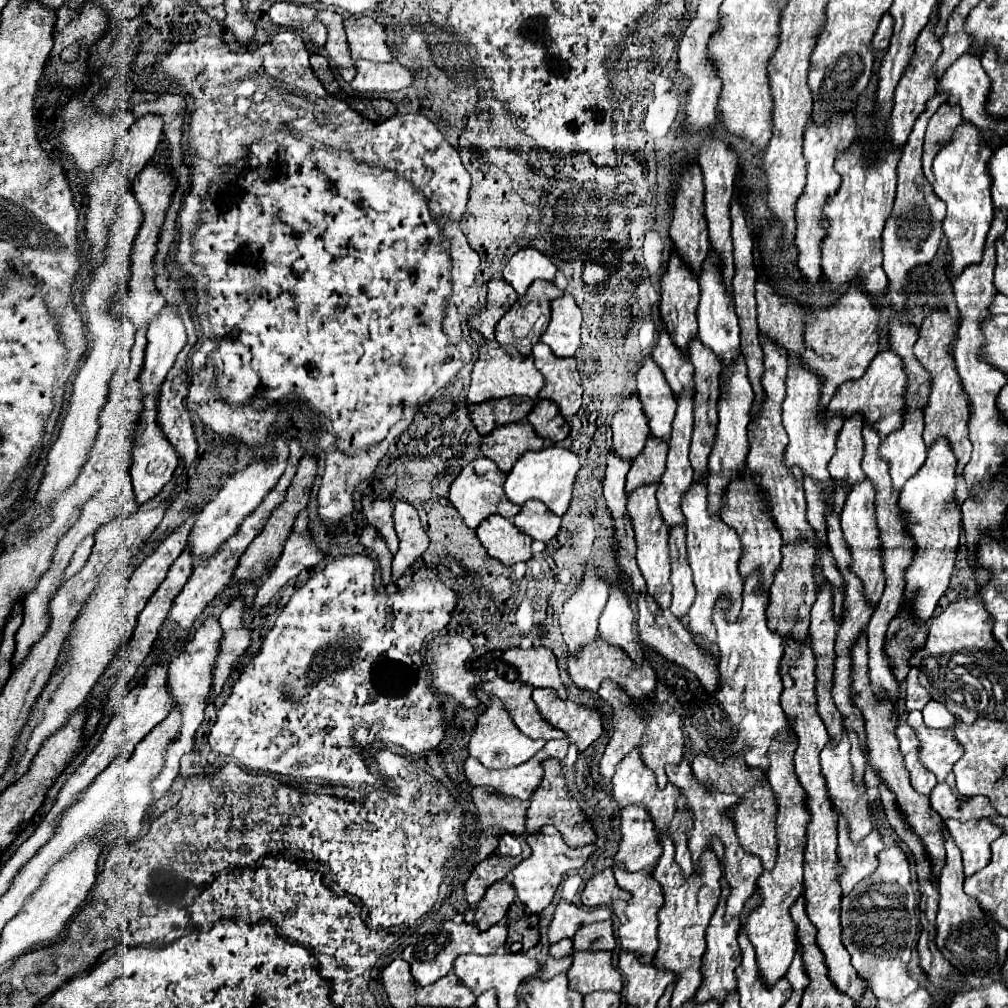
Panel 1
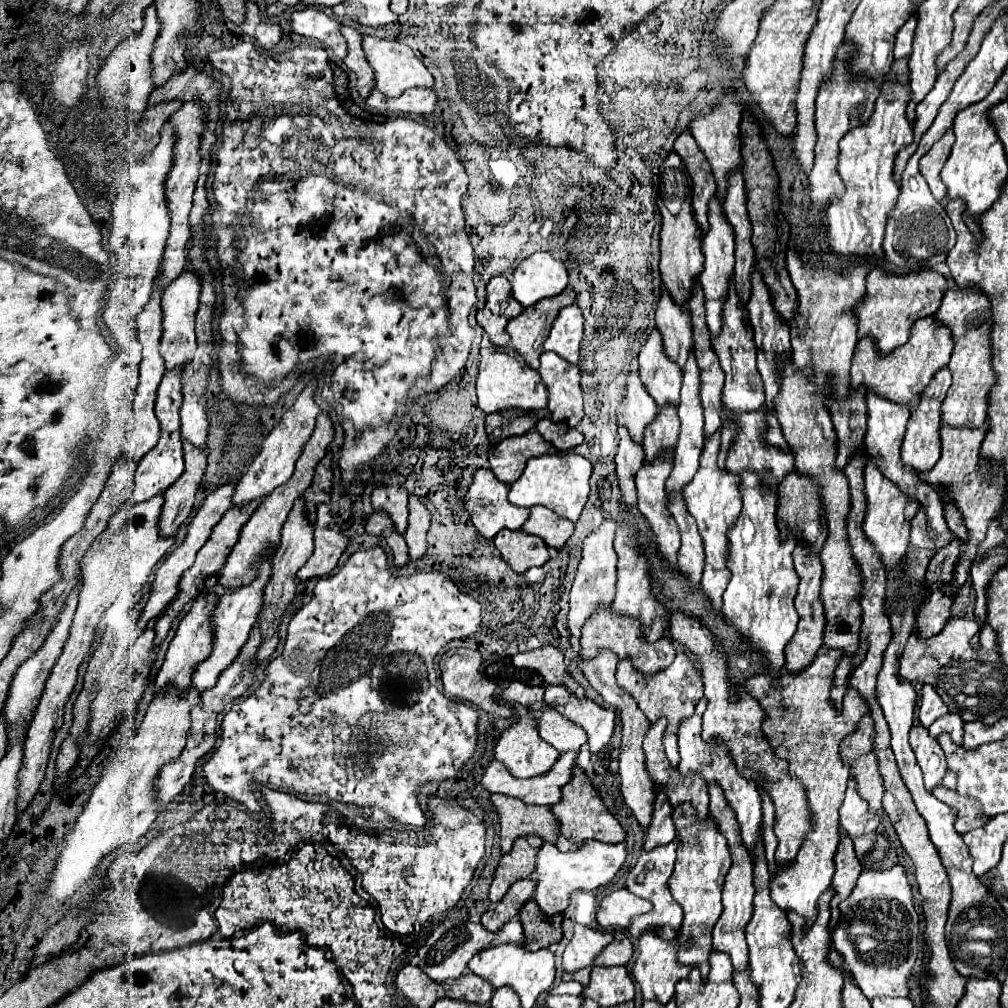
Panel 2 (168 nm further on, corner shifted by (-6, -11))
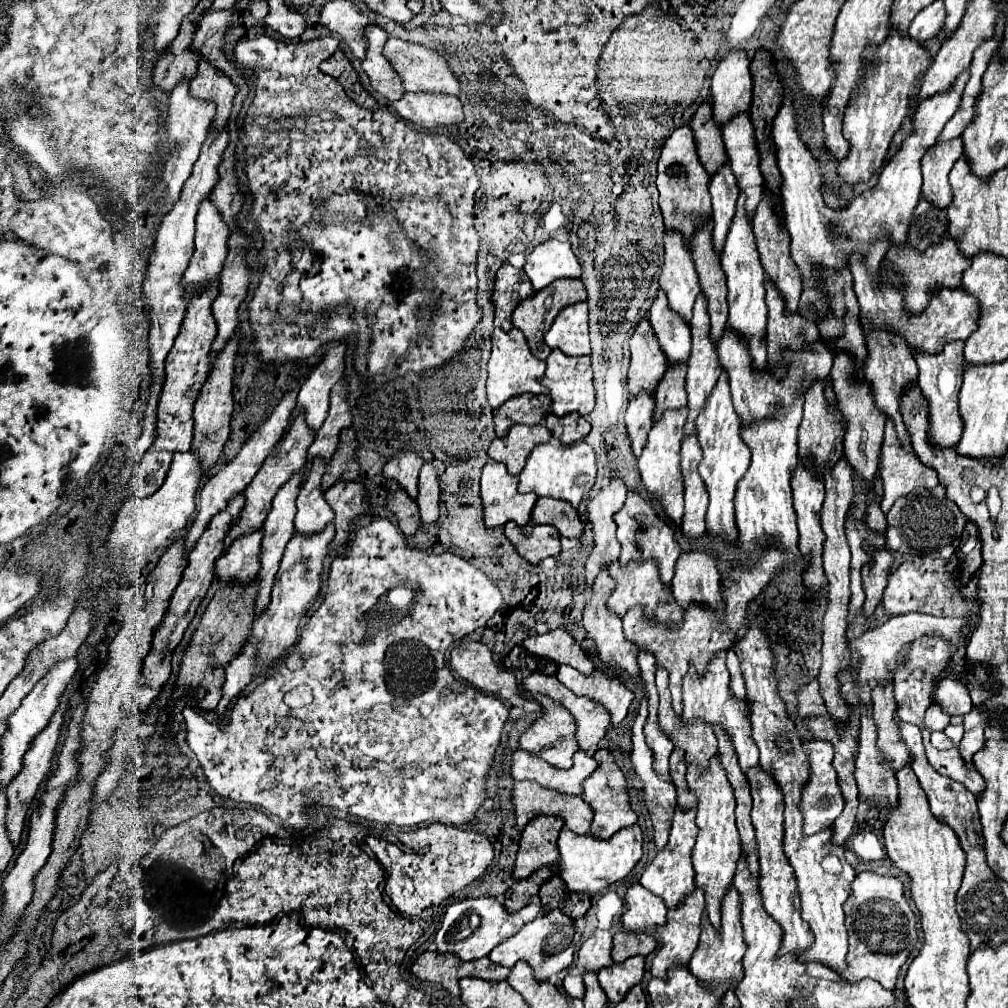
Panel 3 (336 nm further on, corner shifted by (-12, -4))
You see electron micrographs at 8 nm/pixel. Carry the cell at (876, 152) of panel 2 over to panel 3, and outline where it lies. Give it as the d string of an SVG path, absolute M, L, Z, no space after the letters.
M889 33L887 41L877 45L877 49L869 49L869 57L877 57L877 65L873 67L873 73L865 77L865 85L857 89L857 97L853 97L849 103L843 121L843 135L851 143L851 151L837 167L837 173L839 179L849 187L869 181L885 163L893 135L901 129L905 119L913 117L913 95L917 95L921 83L919 77L929 69L931 63L931 55L925 47L917 45L917 41L909 41L909 35L897 37L897 33Z

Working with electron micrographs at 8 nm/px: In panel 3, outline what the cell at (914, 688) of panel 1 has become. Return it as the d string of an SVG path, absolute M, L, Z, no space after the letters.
M951 675L937 681L935 703L941 705L941 711L947 715L965 715L973 707L967 689Z

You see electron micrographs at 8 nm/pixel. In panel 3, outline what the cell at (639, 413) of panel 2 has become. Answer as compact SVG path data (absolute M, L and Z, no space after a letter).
M643 319L631 337L631 367L627 375L627 389L631 399L641 391L655 393L665 371L665 355L661 353L657 339L653 339L649 321Z

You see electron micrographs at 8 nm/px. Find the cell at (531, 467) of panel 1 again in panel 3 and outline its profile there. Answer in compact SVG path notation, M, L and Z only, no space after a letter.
M577 441L573 445L543 443L531 451L527 465L519 475L519 493L553 497L567 501L573 507L579 507L583 497L591 491L593 483L595 483L595 451L585 441Z

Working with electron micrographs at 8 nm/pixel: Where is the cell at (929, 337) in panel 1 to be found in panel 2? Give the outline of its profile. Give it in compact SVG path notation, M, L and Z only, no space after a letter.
M949 288L935 314L937 320L947 324L953 332L955 348L949 362L953 372L953 384L941 406L941 422L953 426L981 426L987 420L987 388L995 384L995 372L991 372L991 304L979 288Z

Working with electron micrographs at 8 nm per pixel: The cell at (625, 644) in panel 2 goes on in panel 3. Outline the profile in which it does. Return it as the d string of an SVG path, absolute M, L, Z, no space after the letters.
M615 561L615 565L609 567L609 575L615 579L615 589L607 601L607 609L611 613L615 613L617 617L623 617L631 607L641 605L649 625L663 625L667 629L679 629L683 625L683 613L681 609L677 609L671 589L665 589L665 585L659 583L655 565L649 565L647 561L645 565L629 565L629 569L621 569L621 565L617 565Z

